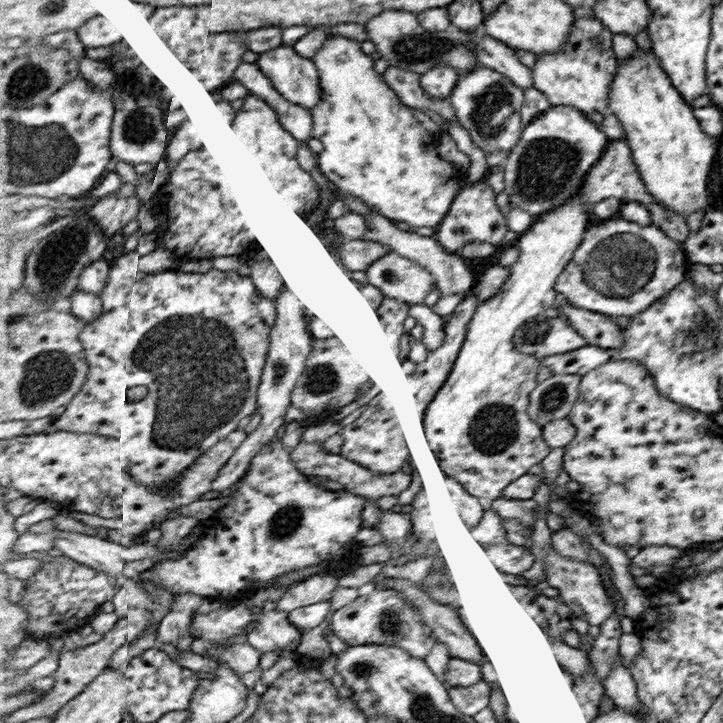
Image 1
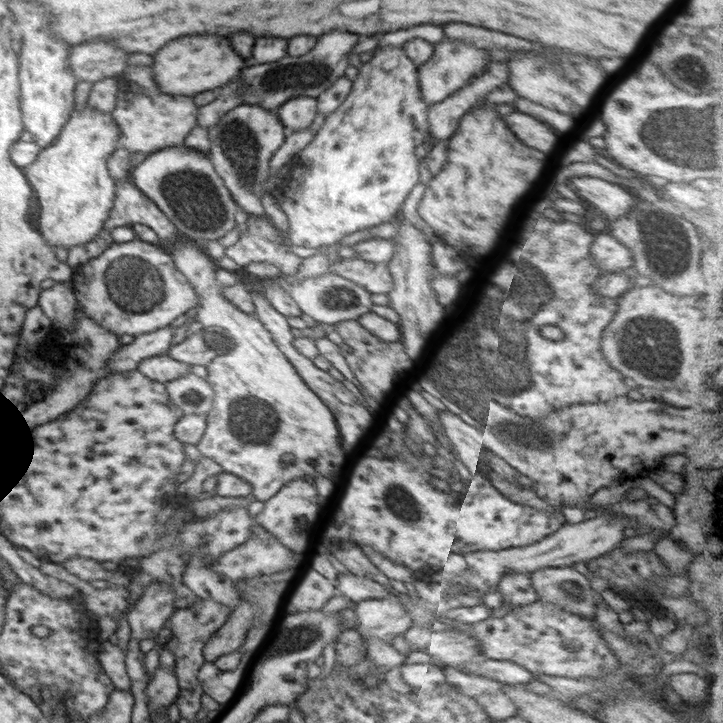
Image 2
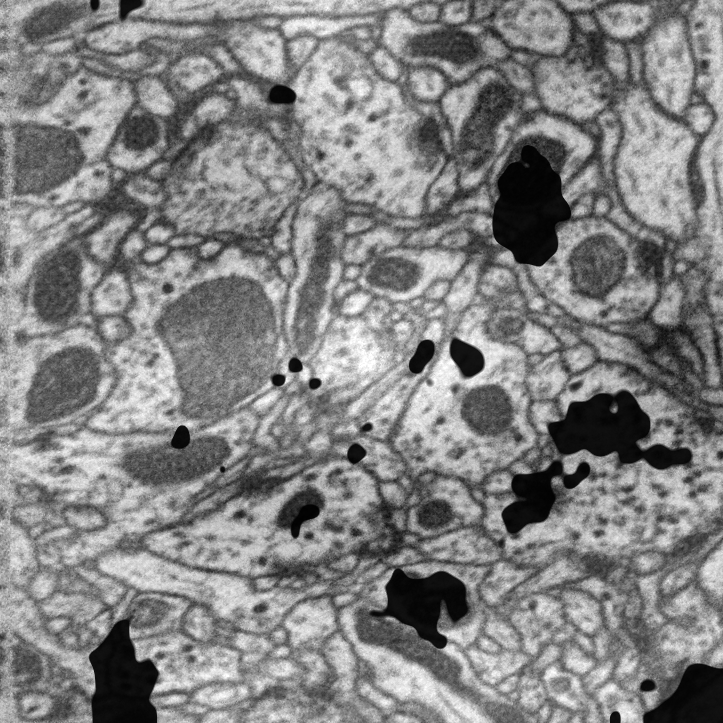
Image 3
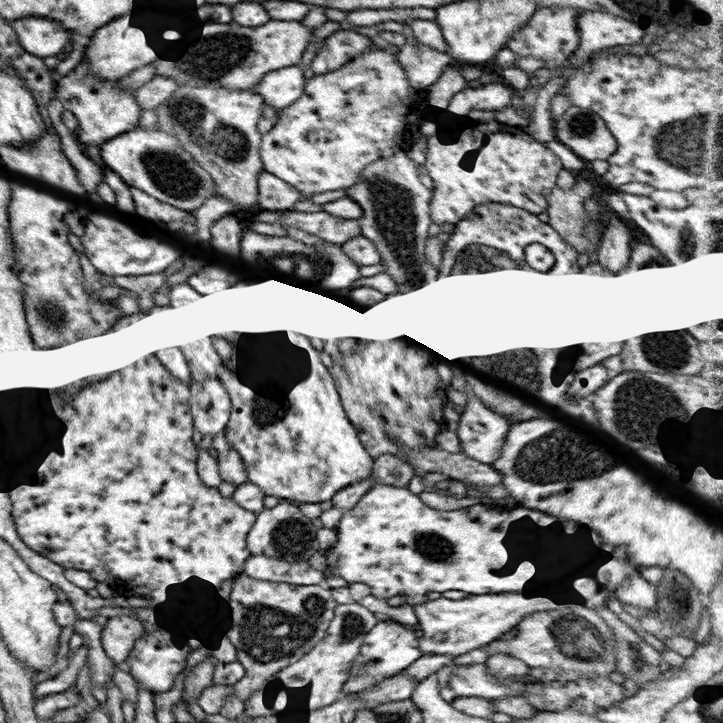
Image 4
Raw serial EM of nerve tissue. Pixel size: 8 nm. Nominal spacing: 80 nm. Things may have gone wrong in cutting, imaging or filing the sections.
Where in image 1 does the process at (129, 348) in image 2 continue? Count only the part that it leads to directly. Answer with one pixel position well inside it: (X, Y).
(599, 330)

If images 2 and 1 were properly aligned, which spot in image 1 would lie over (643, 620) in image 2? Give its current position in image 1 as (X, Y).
(68, 631)

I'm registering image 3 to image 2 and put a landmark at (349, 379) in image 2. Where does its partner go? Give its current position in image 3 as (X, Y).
(392, 358)

